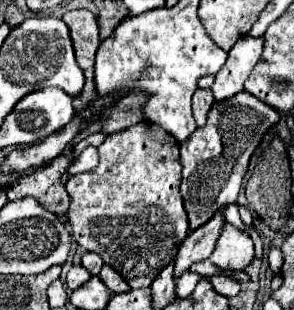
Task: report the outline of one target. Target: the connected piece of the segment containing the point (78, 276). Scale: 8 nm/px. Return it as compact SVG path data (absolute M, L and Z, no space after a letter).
M71 266L71 270L67 272L67 278L65 278L65 286L67 286L67 290L75 290L89 278L91 278L91 274L83 266Z

